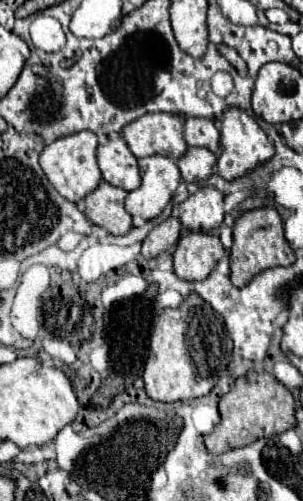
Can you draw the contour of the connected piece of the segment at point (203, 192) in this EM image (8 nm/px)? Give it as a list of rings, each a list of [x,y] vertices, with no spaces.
[[[203,186],[179,204],[177,216],[191,230],[211,230],[221,226],[225,216],[225,194],[215,186]]]

